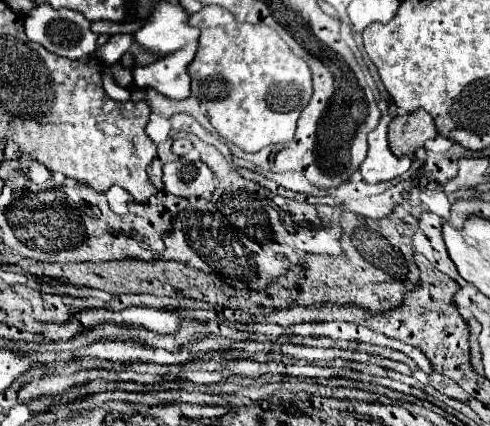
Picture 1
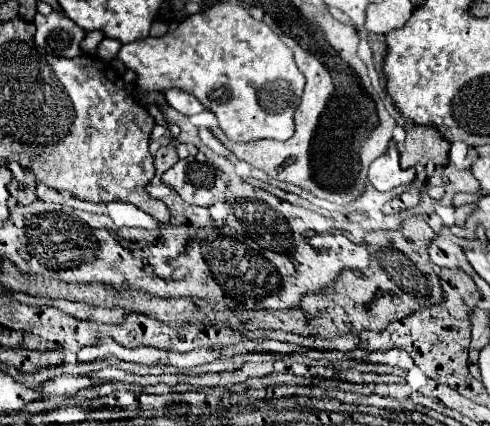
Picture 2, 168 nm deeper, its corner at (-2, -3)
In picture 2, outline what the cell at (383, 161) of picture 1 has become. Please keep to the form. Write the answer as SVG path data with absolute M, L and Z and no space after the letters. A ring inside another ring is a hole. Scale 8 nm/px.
M391 142L389 148L377 160L371 162L367 178L373 184L373 188L377 188L379 192L385 192L385 190L409 184L415 178L415 168L401 170L399 152L397 152L395 144Z

